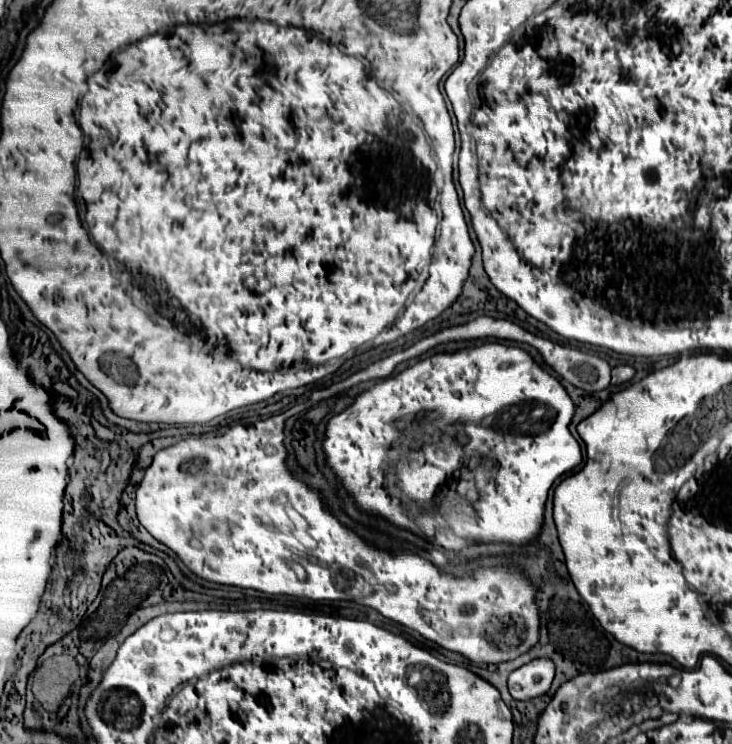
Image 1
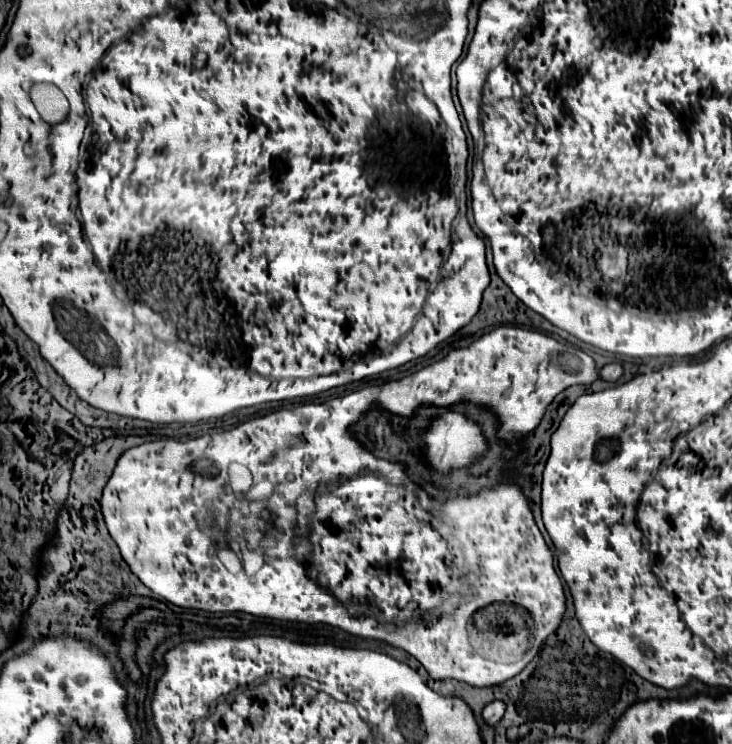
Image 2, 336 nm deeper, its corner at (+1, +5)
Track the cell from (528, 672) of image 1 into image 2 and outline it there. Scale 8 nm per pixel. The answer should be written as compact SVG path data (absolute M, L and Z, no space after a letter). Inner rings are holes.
M495 699L495 701L491 701L491 703L483 709L483 717L485 717L485 721L487 721L489 725L495 725L495 723L503 717L505 709L507 709L507 705L505 705L503 701Z

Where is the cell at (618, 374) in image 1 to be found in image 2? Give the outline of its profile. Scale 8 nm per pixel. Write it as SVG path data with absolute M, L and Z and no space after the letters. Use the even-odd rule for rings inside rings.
M609 363L601 369L601 379L609 381L609 383L615 383L621 375L623 375L623 367L617 365L617 363Z

